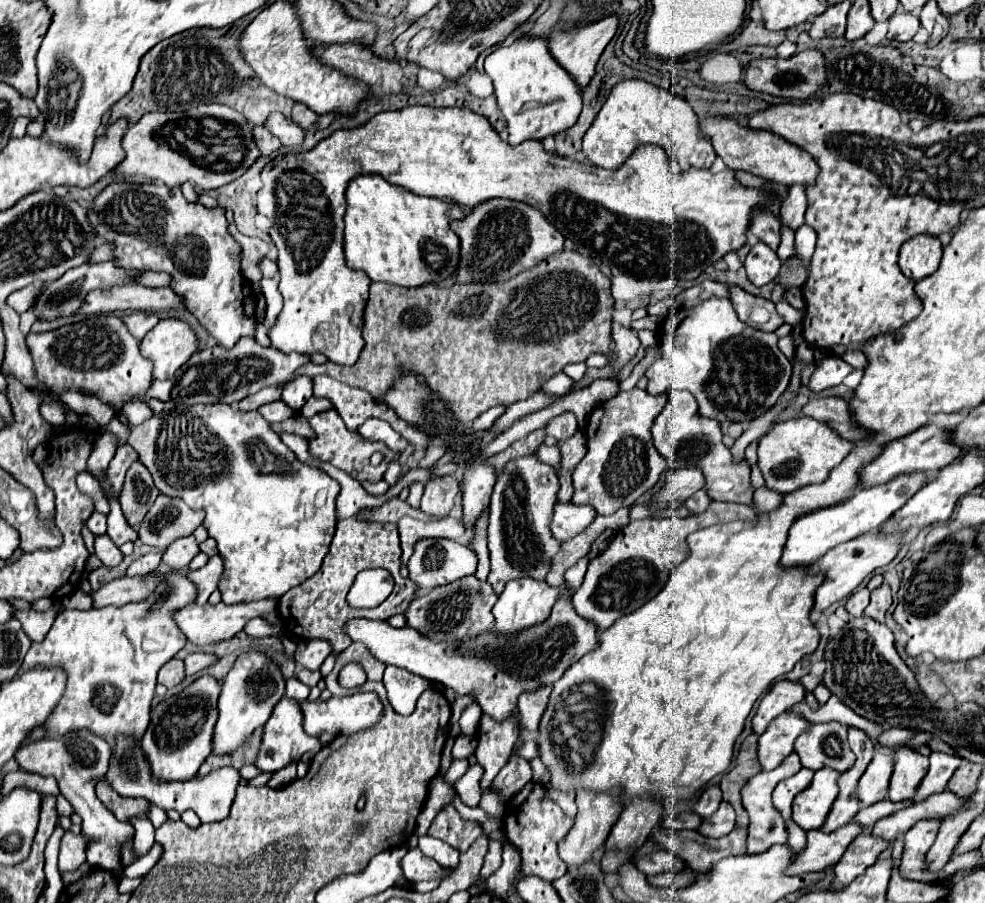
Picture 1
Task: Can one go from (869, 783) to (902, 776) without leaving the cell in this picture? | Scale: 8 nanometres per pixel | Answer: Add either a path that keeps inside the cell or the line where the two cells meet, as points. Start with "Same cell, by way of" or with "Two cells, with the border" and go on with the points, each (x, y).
Two cells, with the border (887, 797), (887, 789), (889, 788), (889, 781), (894, 767), (893, 755)

